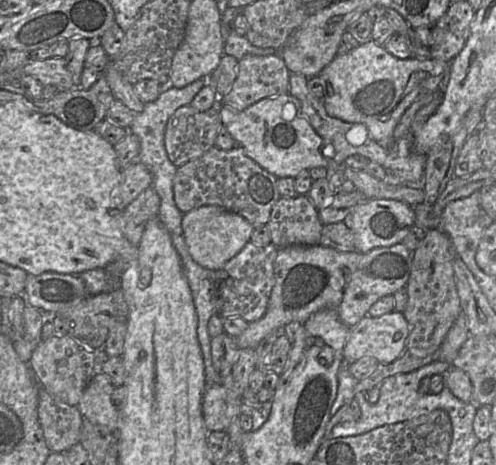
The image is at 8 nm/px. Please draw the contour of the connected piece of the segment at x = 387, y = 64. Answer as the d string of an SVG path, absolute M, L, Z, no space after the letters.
M373 40L336 57L318 75L325 83L324 106L329 116L363 124L368 136L385 149L393 143L394 130L404 112L420 95L437 92L444 68L450 62L437 59L400 59Z

